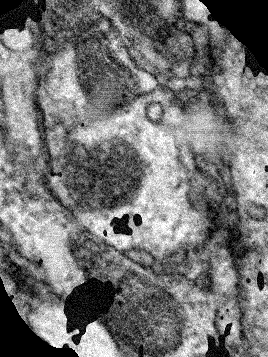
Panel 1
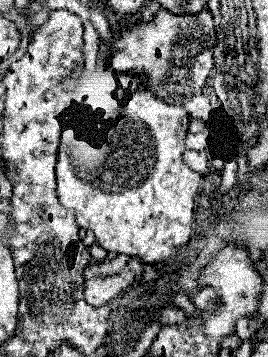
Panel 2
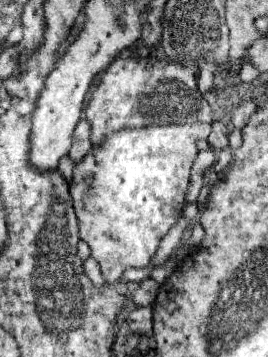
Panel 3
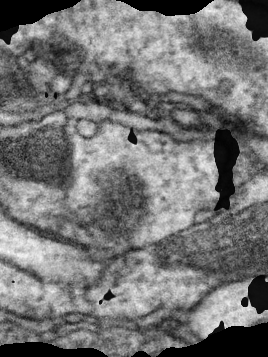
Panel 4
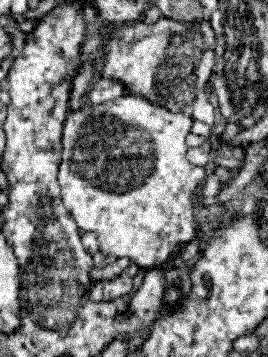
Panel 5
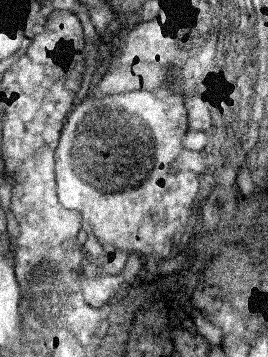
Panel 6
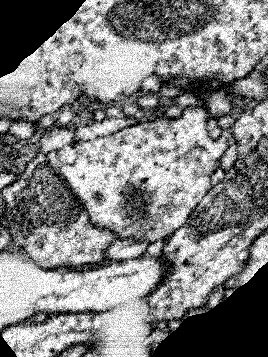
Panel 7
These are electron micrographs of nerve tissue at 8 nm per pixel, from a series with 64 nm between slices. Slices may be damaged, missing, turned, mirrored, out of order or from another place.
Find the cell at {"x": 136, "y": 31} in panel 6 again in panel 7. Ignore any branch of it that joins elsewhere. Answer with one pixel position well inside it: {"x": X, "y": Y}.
{"x": 43, "y": 216}

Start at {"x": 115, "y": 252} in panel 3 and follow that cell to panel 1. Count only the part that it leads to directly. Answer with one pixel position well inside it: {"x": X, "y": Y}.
{"x": 120, "y": 176}

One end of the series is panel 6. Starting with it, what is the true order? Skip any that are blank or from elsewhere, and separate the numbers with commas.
6, 2, 5, 1, 4, 7, 3

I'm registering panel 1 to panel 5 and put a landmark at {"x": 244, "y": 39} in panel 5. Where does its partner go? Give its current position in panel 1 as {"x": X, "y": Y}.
{"x": 131, "y": 1}

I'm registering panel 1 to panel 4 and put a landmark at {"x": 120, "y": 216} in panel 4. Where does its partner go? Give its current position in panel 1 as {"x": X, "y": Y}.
{"x": 94, "y": 185}

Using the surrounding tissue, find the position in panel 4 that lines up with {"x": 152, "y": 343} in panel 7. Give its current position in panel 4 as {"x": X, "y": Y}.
{"x": 73, "y": 333}

